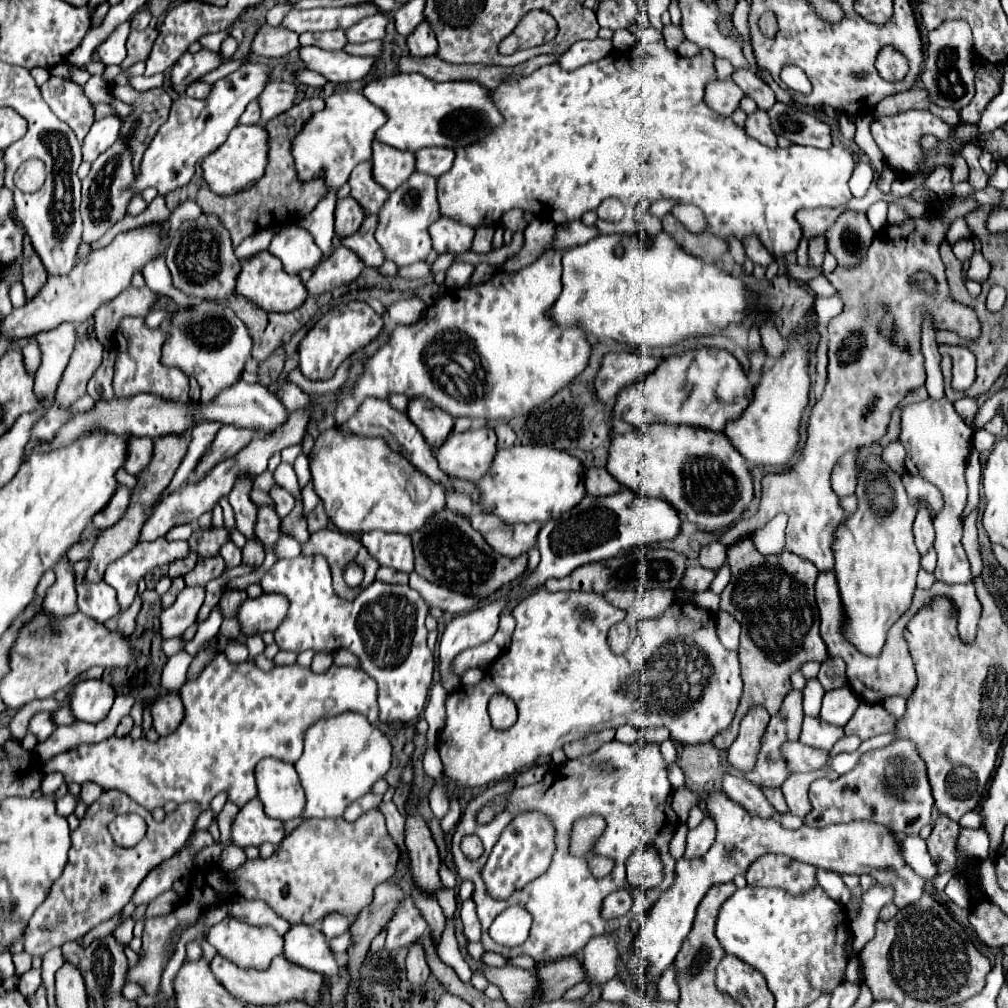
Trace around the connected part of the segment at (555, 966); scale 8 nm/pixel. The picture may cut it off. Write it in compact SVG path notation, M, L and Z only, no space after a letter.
M565 957L559 961L543 963L537 969L537 977L541 979L541 1001L559 999L569 987L587 979L579 957Z

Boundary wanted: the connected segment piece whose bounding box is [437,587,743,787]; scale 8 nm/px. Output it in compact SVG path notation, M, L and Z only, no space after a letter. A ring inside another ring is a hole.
M539 587L519 601L519 605L513 609L513 617L517 627L509 653L505 651L493 663L493 667L485 671L487 675L479 685L461 687L461 691L457 689L447 697L447 721L439 733L437 751L441 755L447 781L453 787L481 787L507 779L521 767L533 763L537 757L547 757L571 741L607 729L603 725L613 725L617 729L617 725L629 723L641 731L651 727L667 727L673 741L699 745L711 743L711 739L725 731L733 721L743 691L738 652L727 651L721 645L715 629L715 617L689 601L675 601L659 619L639 619L635 641L625 655L619 657L611 653L607 633L609 627L623 621L623 617L619 617L619 609L607 603L607 599L599 593L551 593L545 587ZM579 607L589 609L595 617L591 621L583 621L577 613ZM495 693L511 695L519 709L519 721L503 731L492 727L487 713L487 703Z

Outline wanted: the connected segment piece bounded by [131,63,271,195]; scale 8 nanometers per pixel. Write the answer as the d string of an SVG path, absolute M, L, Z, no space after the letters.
M249 63L239 67L225 79L219 79L211 87L211 95L205 101L193 101L187 95L179 97L173 103L167 123L159 127L157 135L149 143L149 149L143 153L139 175L135 175L131 183L131 191L135 195L141 195L147 187L155 187L159 195L165 195L187 185L195 173L195 165L227 139L229 131L237 125L241 113L245 111L245 105L261 93L267 83L269 71L271 69L267 65Z

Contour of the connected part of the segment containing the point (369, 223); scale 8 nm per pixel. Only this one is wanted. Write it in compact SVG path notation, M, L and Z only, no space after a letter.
M367 215L357 233L341 239L341 245L357 253L367 267L381 267L383 263L381 249L377 249L377 241L373 237L375 227L377 227L377 215Z

